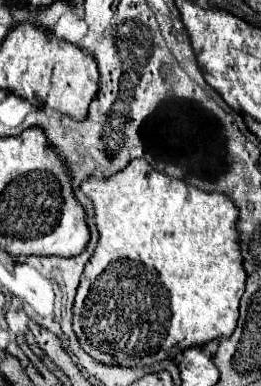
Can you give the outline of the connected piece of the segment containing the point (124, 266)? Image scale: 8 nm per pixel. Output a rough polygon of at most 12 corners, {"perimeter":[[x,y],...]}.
{"perimeter":[[137,158],[89,178],[73,304],[101,364],[233,334],[237,208]]}

